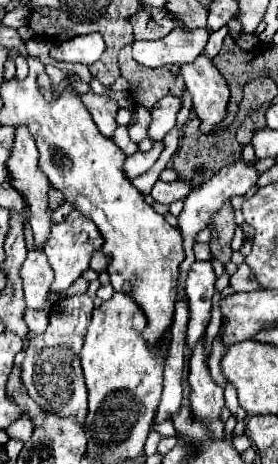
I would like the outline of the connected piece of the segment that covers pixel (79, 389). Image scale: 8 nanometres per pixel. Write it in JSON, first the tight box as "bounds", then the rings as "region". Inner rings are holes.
{"bounds":[22,296,94,424],"region":[[[70,296],[60,300],[50,310],[46,332],[28,340],[26,358],[22,362],[22,382],[28,396],[40,404],[42,410],[58,414],[60,418],[74,418],[78,424],[84,424],[88,410],[88,390],[82,376],[80,352],[92,310],[94,304],[88,296]]]}

